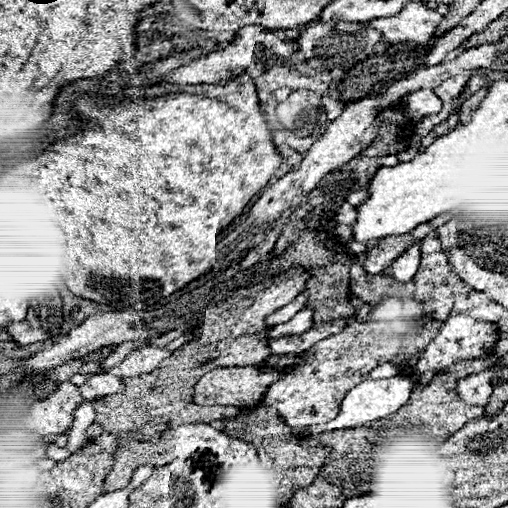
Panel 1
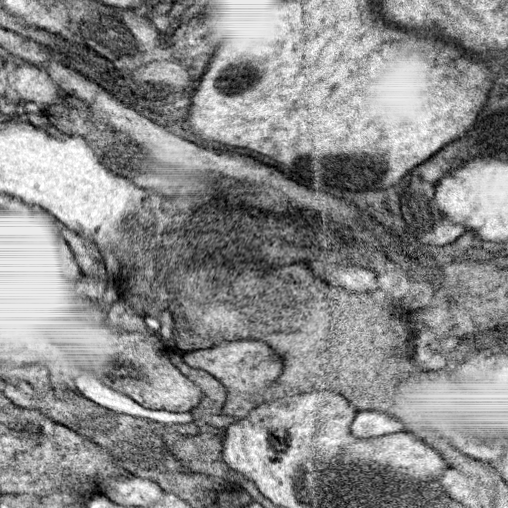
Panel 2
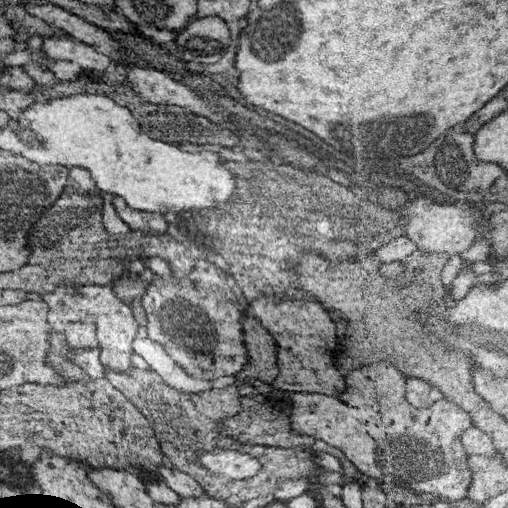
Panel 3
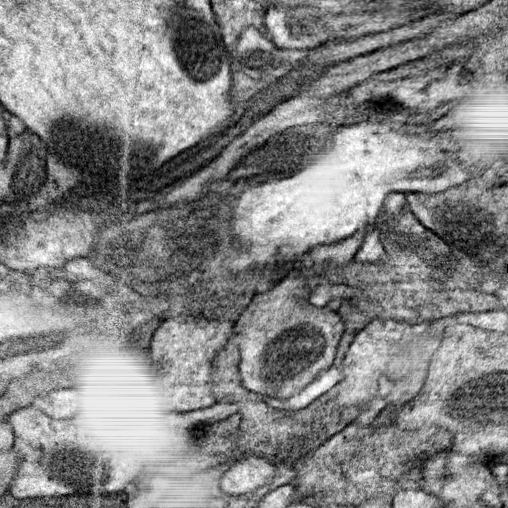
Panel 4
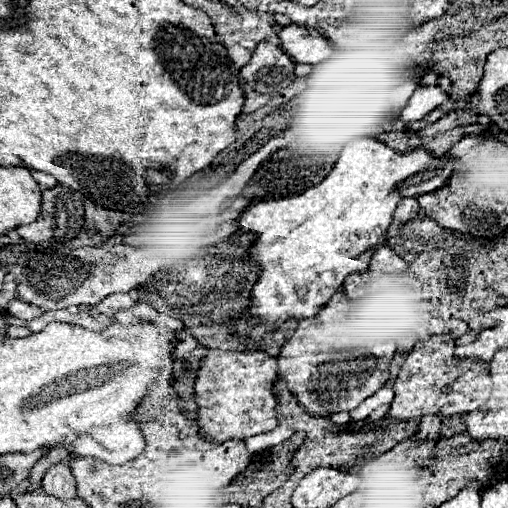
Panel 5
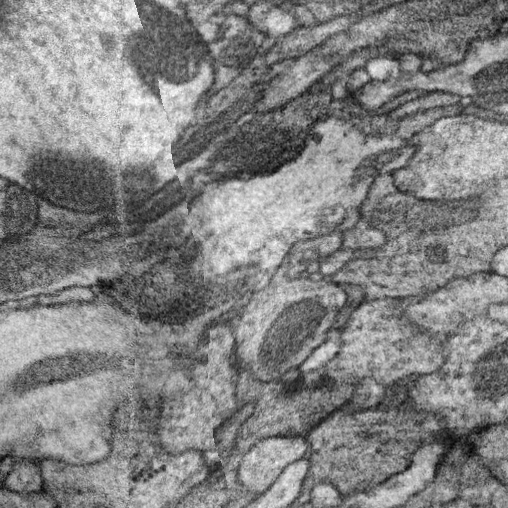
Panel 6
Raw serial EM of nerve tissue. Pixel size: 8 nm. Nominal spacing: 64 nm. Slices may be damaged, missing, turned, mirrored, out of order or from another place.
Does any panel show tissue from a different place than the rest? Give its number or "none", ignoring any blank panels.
none

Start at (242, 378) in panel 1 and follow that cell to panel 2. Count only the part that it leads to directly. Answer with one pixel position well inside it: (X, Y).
(243, 368)

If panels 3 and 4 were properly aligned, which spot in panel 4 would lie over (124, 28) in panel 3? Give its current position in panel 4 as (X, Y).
(335, 51)

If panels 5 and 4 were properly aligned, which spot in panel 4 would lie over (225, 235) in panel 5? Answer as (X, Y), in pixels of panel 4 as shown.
(180, 211)

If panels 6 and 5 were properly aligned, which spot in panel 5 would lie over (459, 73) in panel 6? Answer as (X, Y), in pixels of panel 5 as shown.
(477, 91)

